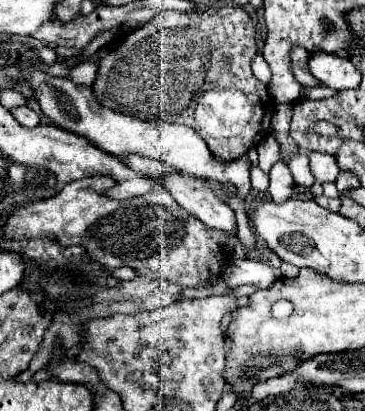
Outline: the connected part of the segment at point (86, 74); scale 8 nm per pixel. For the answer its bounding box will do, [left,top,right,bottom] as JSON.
[67,61,97,87]

